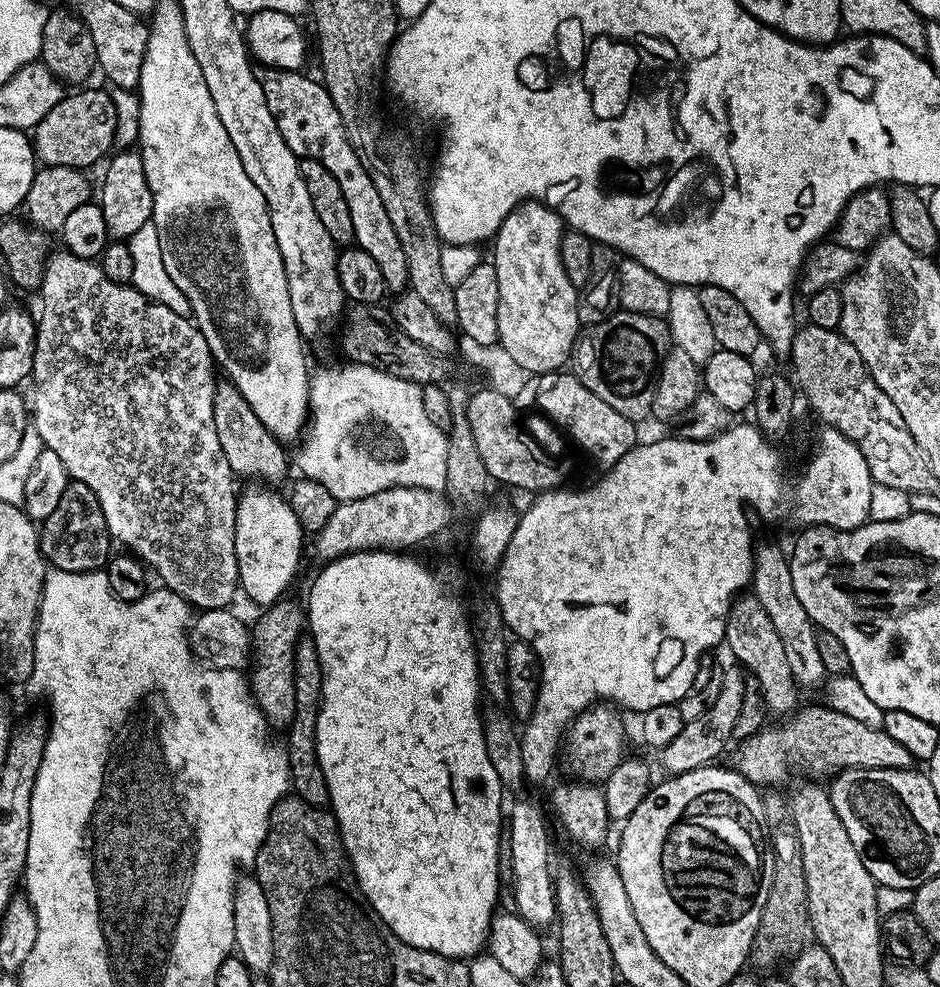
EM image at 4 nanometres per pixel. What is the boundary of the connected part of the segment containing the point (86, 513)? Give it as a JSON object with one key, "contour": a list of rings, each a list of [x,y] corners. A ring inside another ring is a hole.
{"contour":[[[69,479],[68,485],[62,490],[62,498],[58,506],[39,525],[40,552],[52,568],[67,572],[98,572],[107,565],[113,555],[114,541],[108,535],[106,518],[102,514],[102,506],[86,486],[86,482]]]}

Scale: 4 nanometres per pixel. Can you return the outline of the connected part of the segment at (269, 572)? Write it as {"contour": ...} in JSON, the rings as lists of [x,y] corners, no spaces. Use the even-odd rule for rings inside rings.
{"contour":[[[250,486],[245,493],[239,495],[236,506],[235,526],[235,553],[238,557],[239,582],[241,591],[260,608],[268,607],[276,603],[287,592],[286,588],[293,580],[300,558],[302,556],[302,542],[306,537],[304,529],[298,522],[297,515],[287,502],[287,499],[280,493],[274,493],[273,489],[262,486]]]}

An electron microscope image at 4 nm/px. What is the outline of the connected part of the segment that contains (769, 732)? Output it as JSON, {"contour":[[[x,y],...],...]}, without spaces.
{"contour":[[[827,706],[802,708],[791,713],[792,724],[784,724],[781,728],[765,726],[757,736],[750,737],[737,747],[740,749],[736,752],[734,767],[751,784],[780,786],[788,776],[788,768],[795,764],[797,770],[805,772],[808,778],[831,777],[845,768],[902,770],[913,767],[910,750],[894,742],[894,738],[890,738],[883,728],[866,726],[866,722],[858,722],[858,718],[850,718],[850,714],[835,712]]]}

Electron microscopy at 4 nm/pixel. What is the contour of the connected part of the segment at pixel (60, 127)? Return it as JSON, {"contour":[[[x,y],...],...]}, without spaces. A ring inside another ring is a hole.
{"contour":[[[88,87],[69,91],[53,106],[50,114],[46,114],[46,118],[36,124],[30,139],[36,159],[41,165],[88,170],[91,164],[98,163],[100,159],[103,161],[113,151],[116,141],[116,111],[112,92]]]}

